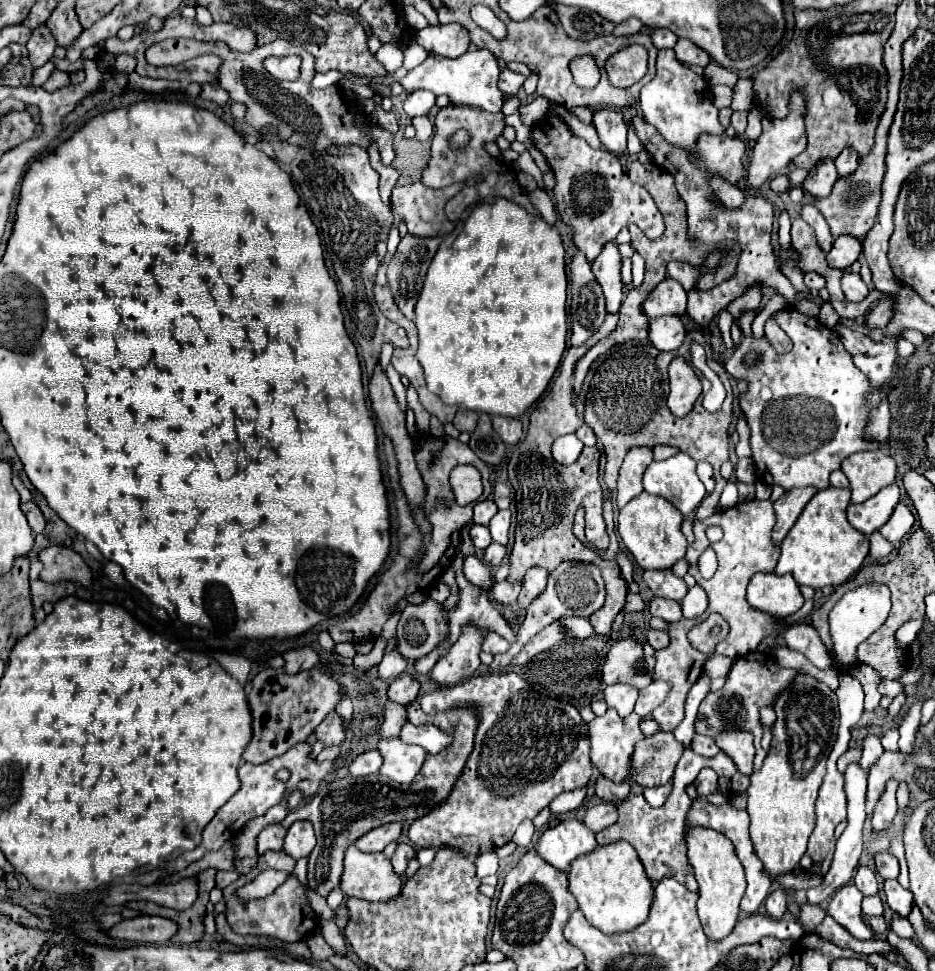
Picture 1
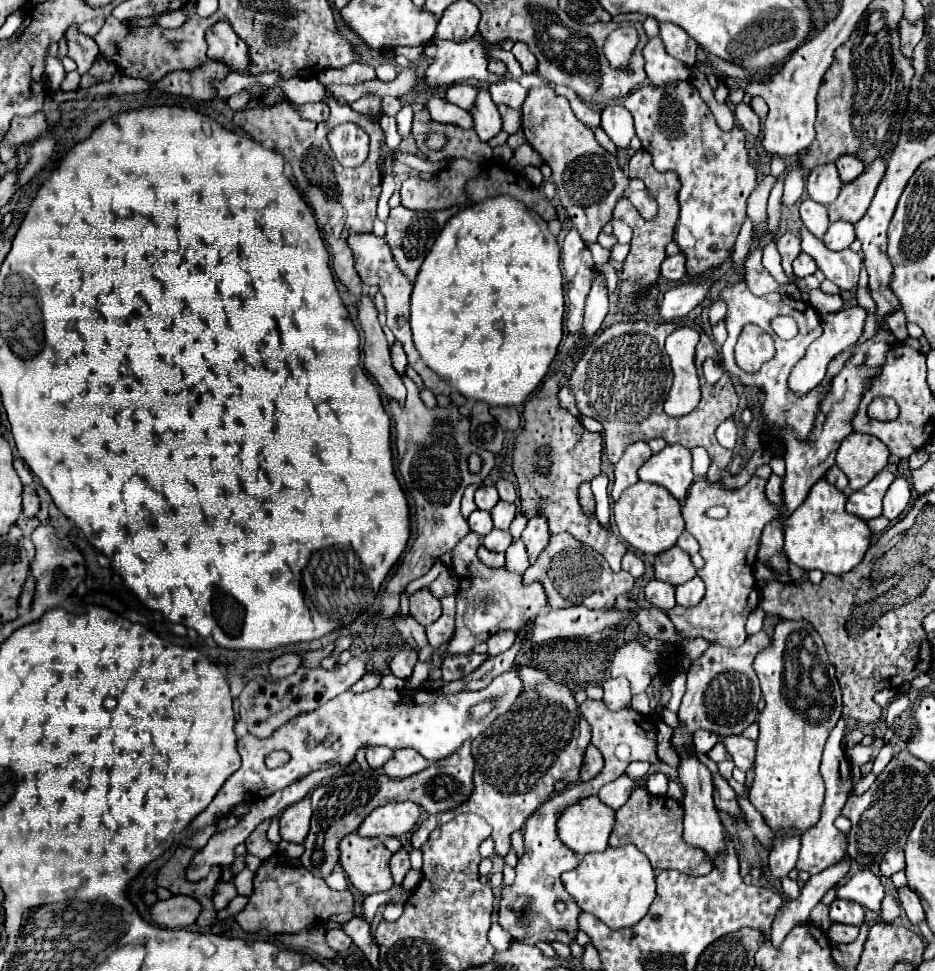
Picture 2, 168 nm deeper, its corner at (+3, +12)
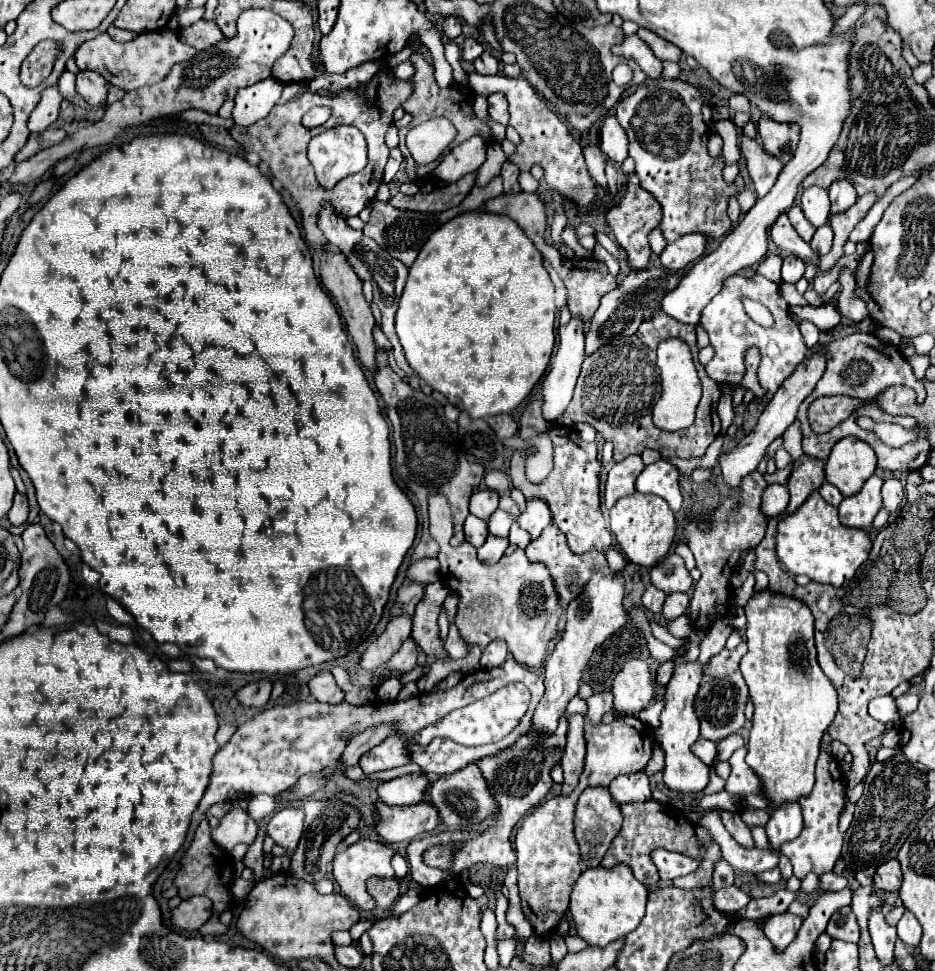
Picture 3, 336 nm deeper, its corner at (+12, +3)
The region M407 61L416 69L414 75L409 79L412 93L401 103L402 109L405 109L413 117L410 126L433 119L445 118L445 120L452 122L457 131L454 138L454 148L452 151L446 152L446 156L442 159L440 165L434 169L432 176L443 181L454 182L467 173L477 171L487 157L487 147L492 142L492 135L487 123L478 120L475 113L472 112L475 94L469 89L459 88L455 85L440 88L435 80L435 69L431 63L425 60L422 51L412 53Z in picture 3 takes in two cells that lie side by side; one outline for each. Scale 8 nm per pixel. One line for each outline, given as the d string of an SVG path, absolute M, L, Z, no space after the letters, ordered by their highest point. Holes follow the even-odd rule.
M422 51L412 53L407 61L414 65L414 69L416 69L414 75L409 79L412 93L401 103L402 109L405 109L407 113L410 113L413 117L410 126L415 126L417 123L433 119L445 118L445 120L452 122L452 125L454 125L457 131L456 137L454 138L454 147L477 134L484 136L486 142L491 144L492 135L490 128L487 126L486 122L478 120L475 113L472 112L475 94L473 94L471 90L459 88L459 86L455 85L447 88L440 88L435 80L435 69L431 63L425 60L425 55L422 55Z
M480 134L459 143L452 151L446 152L446 156L434 169L432 176L443 181L454 182L467 173L477 171L487 157L488 145L484 136Z

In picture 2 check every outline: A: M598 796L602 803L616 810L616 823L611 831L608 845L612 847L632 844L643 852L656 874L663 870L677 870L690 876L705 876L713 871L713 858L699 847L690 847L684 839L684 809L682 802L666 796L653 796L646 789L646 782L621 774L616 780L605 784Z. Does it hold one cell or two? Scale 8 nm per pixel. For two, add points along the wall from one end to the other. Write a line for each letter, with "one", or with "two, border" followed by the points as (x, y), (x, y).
A: two, border (645, 788), (637, 787), (624, 804), (616, 810)

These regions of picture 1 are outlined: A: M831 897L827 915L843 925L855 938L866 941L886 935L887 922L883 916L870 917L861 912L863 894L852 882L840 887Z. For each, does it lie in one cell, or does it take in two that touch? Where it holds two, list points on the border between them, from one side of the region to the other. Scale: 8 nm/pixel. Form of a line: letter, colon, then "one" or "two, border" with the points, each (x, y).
A: two, border (861, 912), (860, 916), (877, 936)

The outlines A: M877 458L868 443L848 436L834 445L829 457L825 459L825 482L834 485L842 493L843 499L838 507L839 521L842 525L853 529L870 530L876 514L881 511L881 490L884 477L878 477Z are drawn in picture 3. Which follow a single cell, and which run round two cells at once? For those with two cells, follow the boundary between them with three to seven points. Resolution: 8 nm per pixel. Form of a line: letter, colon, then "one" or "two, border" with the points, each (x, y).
A: two, border (877, 473), (873, 473), (854, 494), (843, 497)

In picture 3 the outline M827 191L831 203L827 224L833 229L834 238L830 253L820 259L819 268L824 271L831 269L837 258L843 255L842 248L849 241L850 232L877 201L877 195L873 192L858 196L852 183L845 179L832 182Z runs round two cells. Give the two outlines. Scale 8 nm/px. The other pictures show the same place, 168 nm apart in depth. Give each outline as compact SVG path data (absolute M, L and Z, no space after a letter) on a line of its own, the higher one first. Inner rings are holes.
M845 179L832 182L830 187L827 188L827 191L829 192L831 213L845 211L845 209L854 205L854 202L859 197L852 183L845 181Z
M868 192L859 196L854 205L845 209L845 211L829 215L827 224L833 229L833 246L828 255L821 256L820 270L828 271L835 265L837 258L843 255L842 248L846 241L849 241L850 232L866 216L866 212L872 208L875 201L877 201L876 193Z

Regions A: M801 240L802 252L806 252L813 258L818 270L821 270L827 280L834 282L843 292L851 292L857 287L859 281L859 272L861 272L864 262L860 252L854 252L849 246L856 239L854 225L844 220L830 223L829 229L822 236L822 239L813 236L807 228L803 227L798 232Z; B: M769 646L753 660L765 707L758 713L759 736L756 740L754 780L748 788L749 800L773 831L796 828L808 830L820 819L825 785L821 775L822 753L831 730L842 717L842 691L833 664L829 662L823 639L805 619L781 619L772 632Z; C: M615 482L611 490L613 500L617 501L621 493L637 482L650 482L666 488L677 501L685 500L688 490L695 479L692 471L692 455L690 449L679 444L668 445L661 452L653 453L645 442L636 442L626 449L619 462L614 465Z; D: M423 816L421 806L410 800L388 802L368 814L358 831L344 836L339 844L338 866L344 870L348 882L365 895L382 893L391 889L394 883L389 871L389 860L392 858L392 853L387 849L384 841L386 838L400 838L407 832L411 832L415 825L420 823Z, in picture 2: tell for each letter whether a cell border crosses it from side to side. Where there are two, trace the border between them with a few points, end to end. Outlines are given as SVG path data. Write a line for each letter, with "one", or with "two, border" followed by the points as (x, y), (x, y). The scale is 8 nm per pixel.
A: two, border (822, 239), (831, 249), (840, 250), (845, 247), (848, 248)
B: one
C: two, border (653, 453), (637, 471), (639, 481)
D: two, border (355, 833), (366, 837), (378, 837), (383, 841)

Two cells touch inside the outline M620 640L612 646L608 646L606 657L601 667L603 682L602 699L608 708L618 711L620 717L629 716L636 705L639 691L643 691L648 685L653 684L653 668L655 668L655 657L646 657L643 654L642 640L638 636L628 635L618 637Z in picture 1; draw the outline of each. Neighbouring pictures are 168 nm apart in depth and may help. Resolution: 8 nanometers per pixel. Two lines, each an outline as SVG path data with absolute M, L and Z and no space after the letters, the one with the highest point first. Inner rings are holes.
M629 634L618 638L620 640L614 646L608 646L601 667L603 685L622 683L643 691L643 688L654 682L655 657L644 656L644 642L638 636Z
M628 684L605 685L603 687L602 699L608 708L618 711L620 717L629 716L636 705L639 691L636 687Z

